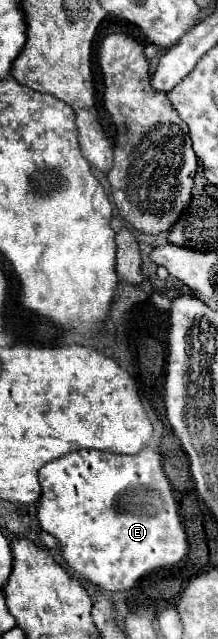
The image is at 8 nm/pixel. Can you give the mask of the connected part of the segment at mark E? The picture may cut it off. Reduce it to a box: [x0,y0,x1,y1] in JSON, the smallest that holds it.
[37,448,189,592]

